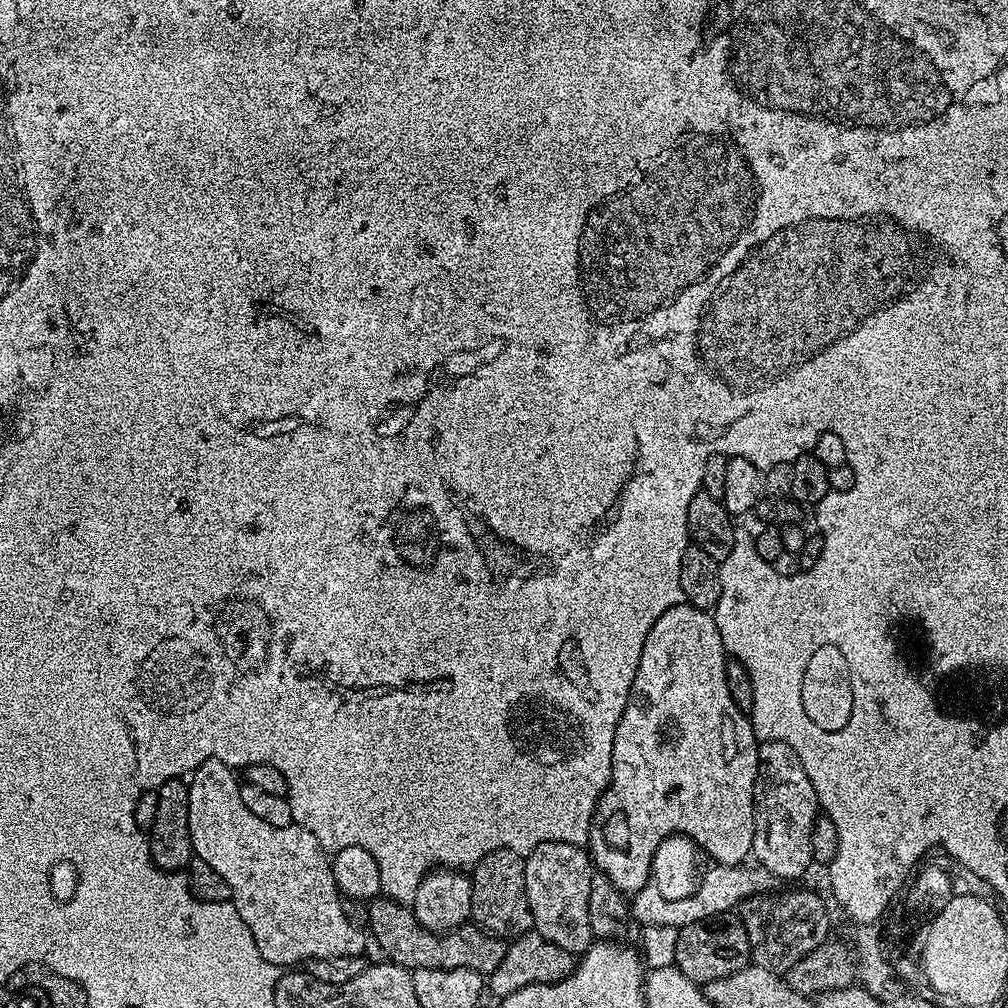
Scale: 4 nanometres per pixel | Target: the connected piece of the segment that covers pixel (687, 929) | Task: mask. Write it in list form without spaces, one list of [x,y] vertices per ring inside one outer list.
[[[736,914],[707,916],[704,920],[695,920],[683,925],[677,934],[674,967],[682,970],[686,978],[701,986],[718,978],[726,978],[730,974],[738,974],[738,970],[749,967],[751,958],[750,938],[746,934],[746,926]]]

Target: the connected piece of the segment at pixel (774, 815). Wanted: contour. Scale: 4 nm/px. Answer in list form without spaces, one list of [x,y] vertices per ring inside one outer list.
[[[765,740],[760,744],[758,754],[760,763],[760,775],[758,777],[758,828],[760,833],[754,838],[752,843],[752,856],[757,860],[759,867],[768,871],[777,881],[796,880],[799,876],[804,876],[808,868],[813,867],[812,851],[810,850],[810,834],[818,815],[818,805],[814,786],[794,750],[786,746],[786,742],[781,740]]]

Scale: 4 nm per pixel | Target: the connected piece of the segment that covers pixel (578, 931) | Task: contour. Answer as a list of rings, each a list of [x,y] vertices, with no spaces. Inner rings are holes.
[[[544,840],[524,856],[526,898],[530,902],[532,927],[542,938],[562,946],[562,950],[582,954],[594,942],[590,930],[590,882],[594,865],[591,855],[581,845]]]

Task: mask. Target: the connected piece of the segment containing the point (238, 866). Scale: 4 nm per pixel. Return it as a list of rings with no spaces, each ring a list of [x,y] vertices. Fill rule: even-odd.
[[[220,758],[207,760],[196,767],[195,772],[191,773],[190,779],[187,781],[188,805],[190,806],[188,825],[190,826],[190,838],[192,839],[194,855],[202,858],[202,862],[206,862],[209,866],[214,866],[214,870],[218,870],[218,874],[222,874],[226,886],[230,886],[230,894],[232,895],[230,902],[238,910],[242,922],[246,922],[246,926],[250,926],[250,934],[254,934],[254,942],[258,942],[258,951],[262,953],[262,958],[266,958],[266,962],[277,966],[300,966],[303,965],[300,964],[303,960],[340,960],[343,956],[358,955],[364,948],[364,940],[360,937],[361,929],[357,925],[352,924],[350,918],[346,918],[346,913],[342,911],[344,900],[341,897],[338,886],[334,882],[332,861],[329,853],[318,842],[318,838],[314,838],[314,834],[310,834],[310,830],[299,828],[294,823],[290,826],[275,828],[266,822],[262,822],[262,818],[256,817],[255,814],[250,814],[250,810],[246,810],[245,804],[242,803],[242,794],[240,793],[241,781],[238,779],[238,776],[236,780],[236,776],[237,773],[229,768],[223,759]]]

